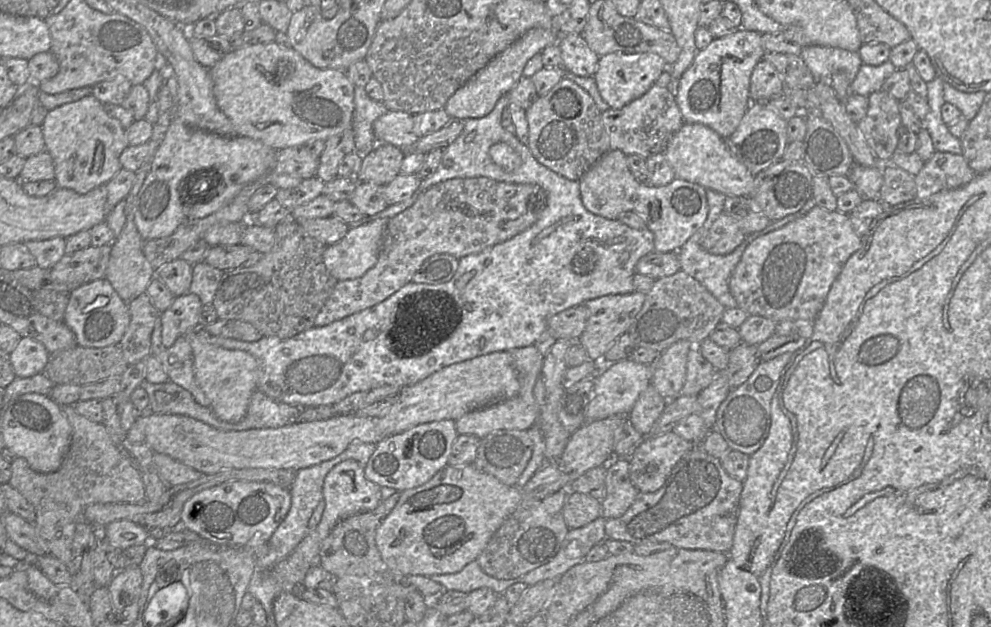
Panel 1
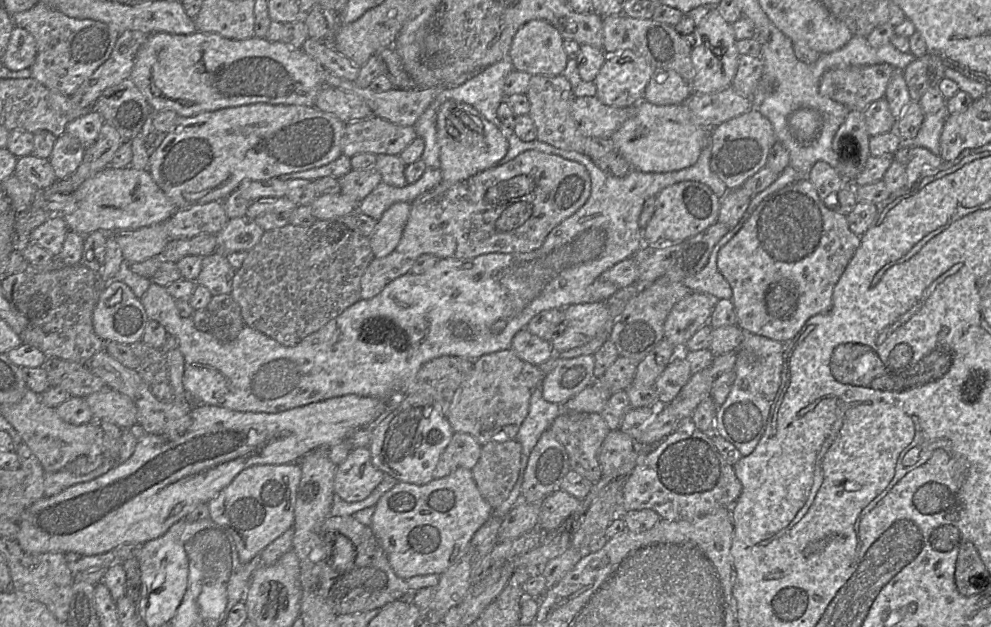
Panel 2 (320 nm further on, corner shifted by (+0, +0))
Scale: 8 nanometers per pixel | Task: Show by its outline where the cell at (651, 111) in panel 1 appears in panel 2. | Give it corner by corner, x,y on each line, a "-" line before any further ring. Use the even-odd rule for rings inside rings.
596,96
576,97
571,114
584,137
611,138
635,114
635,106
616,108
603,104

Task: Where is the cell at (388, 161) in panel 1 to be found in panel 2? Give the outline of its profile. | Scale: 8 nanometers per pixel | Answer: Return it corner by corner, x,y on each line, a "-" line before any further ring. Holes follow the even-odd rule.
372,167
351,170
338,181
341,188
340,194
360,203
382,182
382,177
379,171

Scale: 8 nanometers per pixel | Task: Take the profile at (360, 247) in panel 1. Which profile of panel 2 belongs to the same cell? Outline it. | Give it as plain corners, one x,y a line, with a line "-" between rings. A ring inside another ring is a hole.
398,202
383,213
369,237
374,258
386,257
395,250
402,237
410,210
410,203

